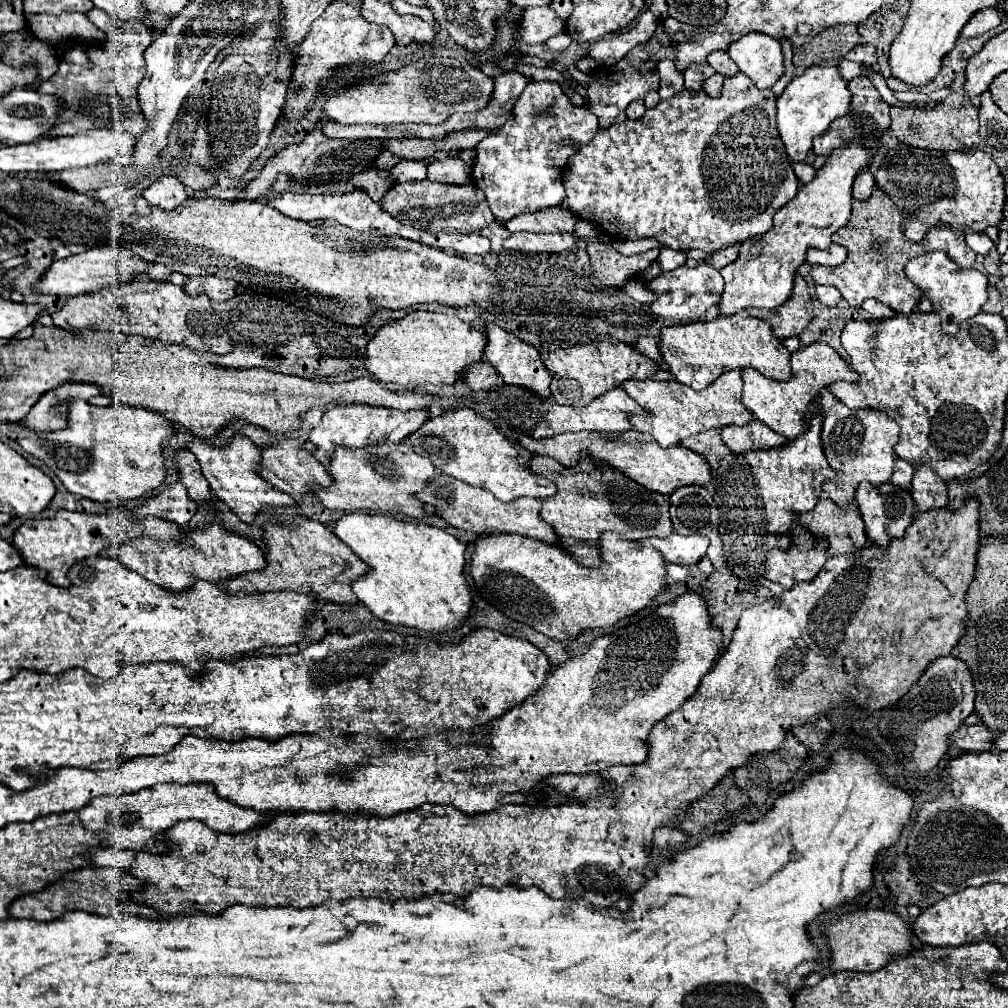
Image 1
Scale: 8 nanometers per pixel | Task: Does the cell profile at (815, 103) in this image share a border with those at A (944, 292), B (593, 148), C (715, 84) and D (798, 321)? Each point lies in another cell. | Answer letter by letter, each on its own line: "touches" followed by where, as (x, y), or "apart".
A: apart
B: touches (779, 134)
C: apart
D: apart

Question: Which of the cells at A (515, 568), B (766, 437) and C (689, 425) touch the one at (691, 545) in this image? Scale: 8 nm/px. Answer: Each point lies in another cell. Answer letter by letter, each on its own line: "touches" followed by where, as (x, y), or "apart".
A: touches (656, 550)
B: apart
C: apart

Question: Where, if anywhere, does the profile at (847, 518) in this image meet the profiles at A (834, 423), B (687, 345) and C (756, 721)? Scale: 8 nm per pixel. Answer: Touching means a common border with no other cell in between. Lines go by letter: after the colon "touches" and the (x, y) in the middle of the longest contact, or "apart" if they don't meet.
A: touches (836, 503)
B: apart
C: touches (851, 553)

